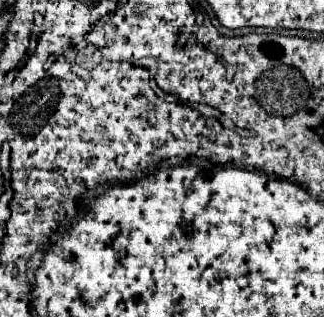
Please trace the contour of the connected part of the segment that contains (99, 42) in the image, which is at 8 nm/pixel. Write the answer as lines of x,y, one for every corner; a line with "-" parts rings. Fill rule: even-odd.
100,21
86,35
86,39
98,47
106,47
107,43
104,38
104,21

